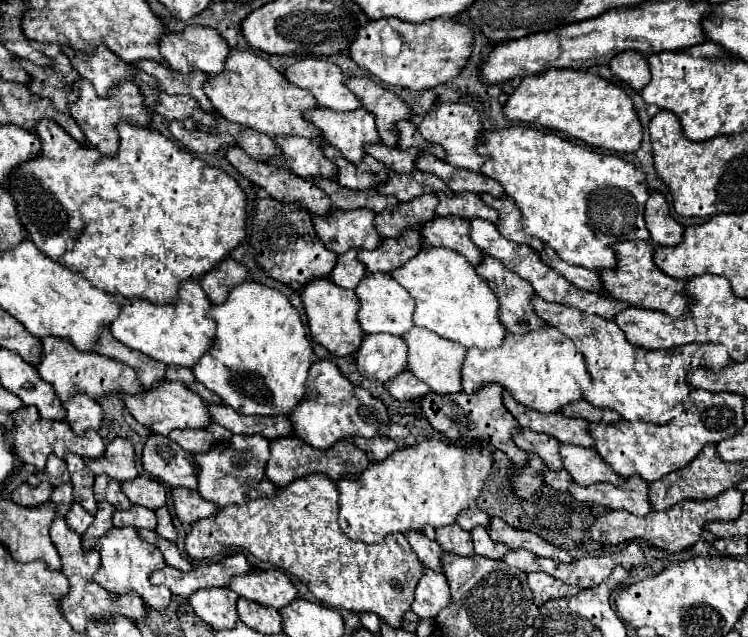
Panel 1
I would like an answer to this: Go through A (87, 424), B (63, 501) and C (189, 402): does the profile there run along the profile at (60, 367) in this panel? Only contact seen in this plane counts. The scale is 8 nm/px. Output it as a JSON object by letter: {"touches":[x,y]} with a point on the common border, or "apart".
{"A":{"touches":[81,394]},"B":"apart","C":{"touches":[131,394]}}

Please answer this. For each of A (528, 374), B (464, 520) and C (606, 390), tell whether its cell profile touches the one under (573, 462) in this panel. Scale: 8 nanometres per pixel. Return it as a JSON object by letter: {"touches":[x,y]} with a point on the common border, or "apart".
{"A":"apart","B":"apart","C":"apart"}

